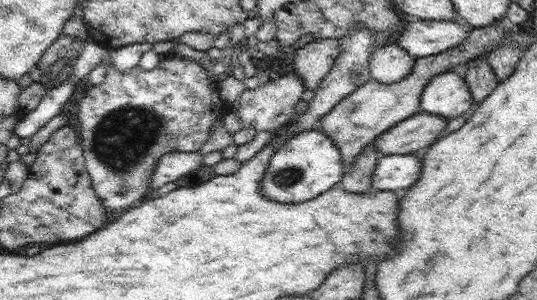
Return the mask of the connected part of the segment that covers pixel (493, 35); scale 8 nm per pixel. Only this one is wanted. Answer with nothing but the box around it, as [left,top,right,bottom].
[318,20,508,173]

